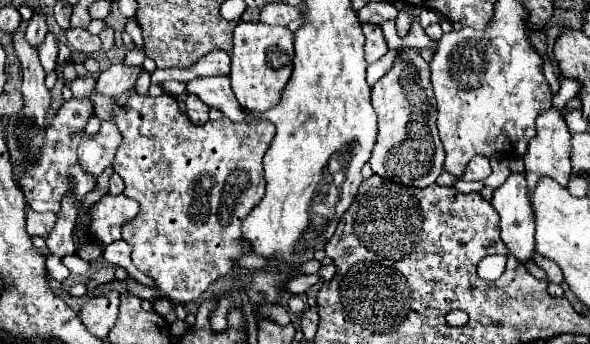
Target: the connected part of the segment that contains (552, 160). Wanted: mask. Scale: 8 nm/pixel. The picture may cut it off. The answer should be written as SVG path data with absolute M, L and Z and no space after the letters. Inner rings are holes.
M546 110L536 118L536 138L528 144L528 152L524 156L524 164L526 164L526 180L528 180L528 190L532 192L536 182L544 176L548 178L558 178L560 186L566 186L570 180L570 152L572 152L572 134L562 118L560 110Z

